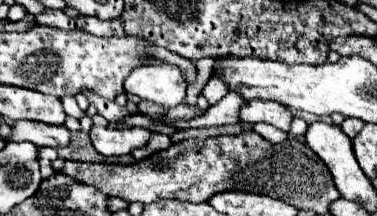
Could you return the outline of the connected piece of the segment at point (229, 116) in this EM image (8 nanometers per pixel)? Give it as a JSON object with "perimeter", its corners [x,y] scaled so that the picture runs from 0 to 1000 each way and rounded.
{"perimeter":[[[610,417],[610,426],[605,426],[605,435],[599,435],[578,481],[557,491],[538,532],[517,542],[509,556],[448,560],[416,551],[406,560],[456,574],[456,583],[472,583],[475,597],[623,574],[634,565],[634,509],[642,481],[647,481],[647,454],[642,454],[626,417]]]}

